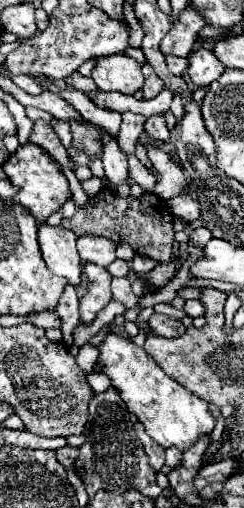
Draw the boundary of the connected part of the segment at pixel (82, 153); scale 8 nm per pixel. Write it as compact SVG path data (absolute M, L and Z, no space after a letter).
M71 120L71 132L73 132L73 142L69 148L69 158L79 164L79 166L89 166L91 160L101 158L103 152L103 140L101 136L105 134L105 128L97 128L97 124L89 124L83 120Z

